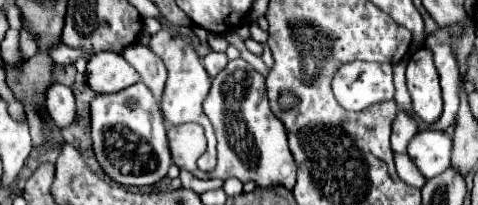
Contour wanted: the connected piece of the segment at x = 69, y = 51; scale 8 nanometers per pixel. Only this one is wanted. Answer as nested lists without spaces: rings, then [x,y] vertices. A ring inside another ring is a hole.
[[[62,41],[56,43],[56,45],[52,45],[52,47],[48,47],[48,55],[50,55],[52,61],[56,61],[58,65],[70,65],[70,63],[74,63],[80,55],[84,55],[86,59],[90,57],[88,53],[82,53],[82,51],[78,51],[78,49],[72,49],[72,47],[64,45]]]

